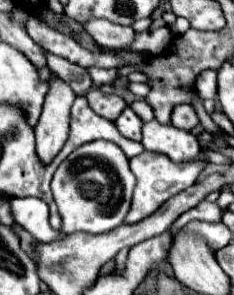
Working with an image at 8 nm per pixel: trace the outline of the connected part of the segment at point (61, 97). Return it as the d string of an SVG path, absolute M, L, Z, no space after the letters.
M51 74L43 114L35 126L37 156L43 164L51 164L69 136L69 108L73 100L75 92L59 76Z

